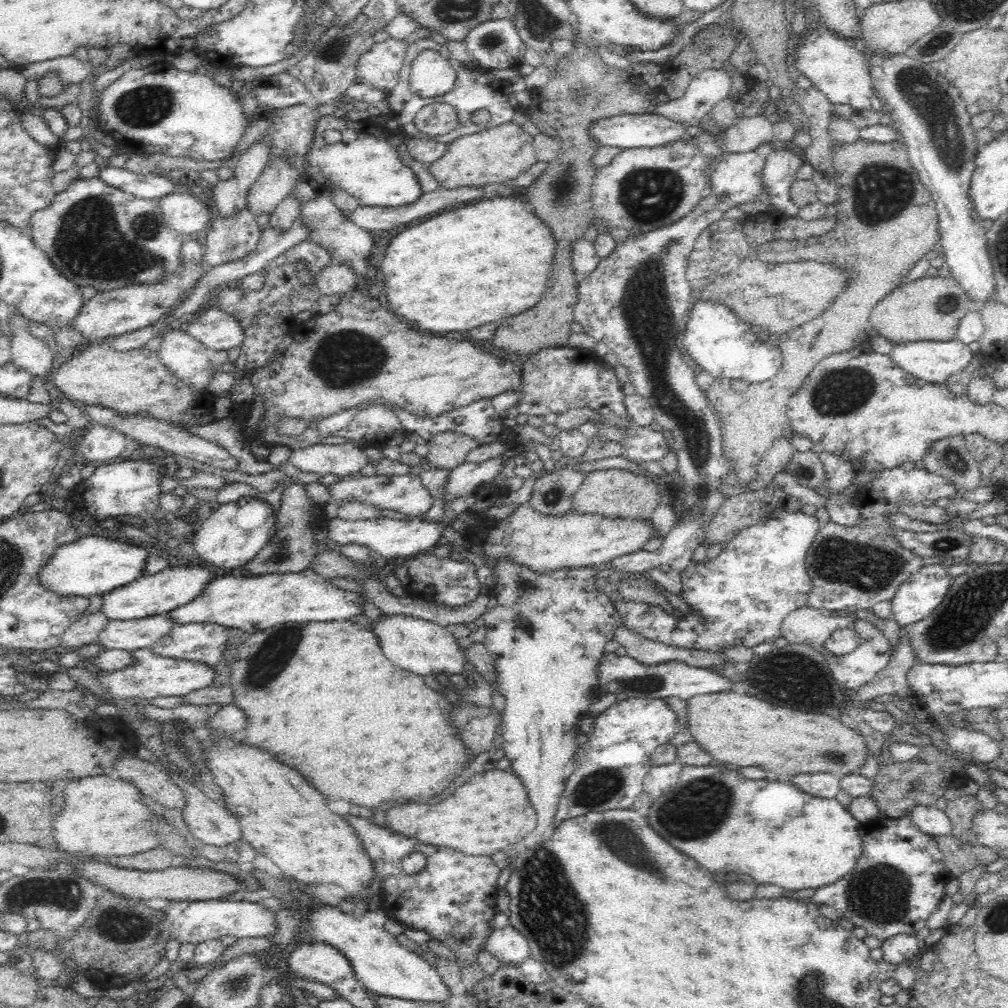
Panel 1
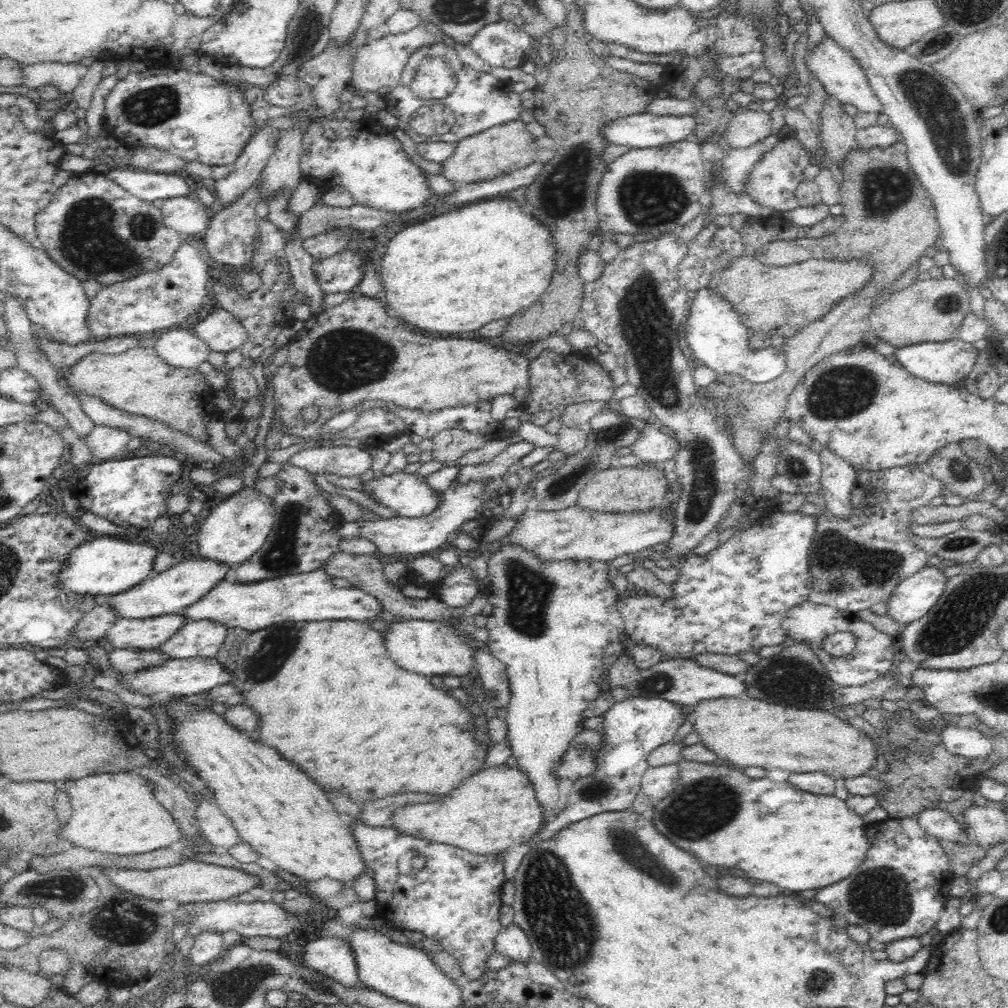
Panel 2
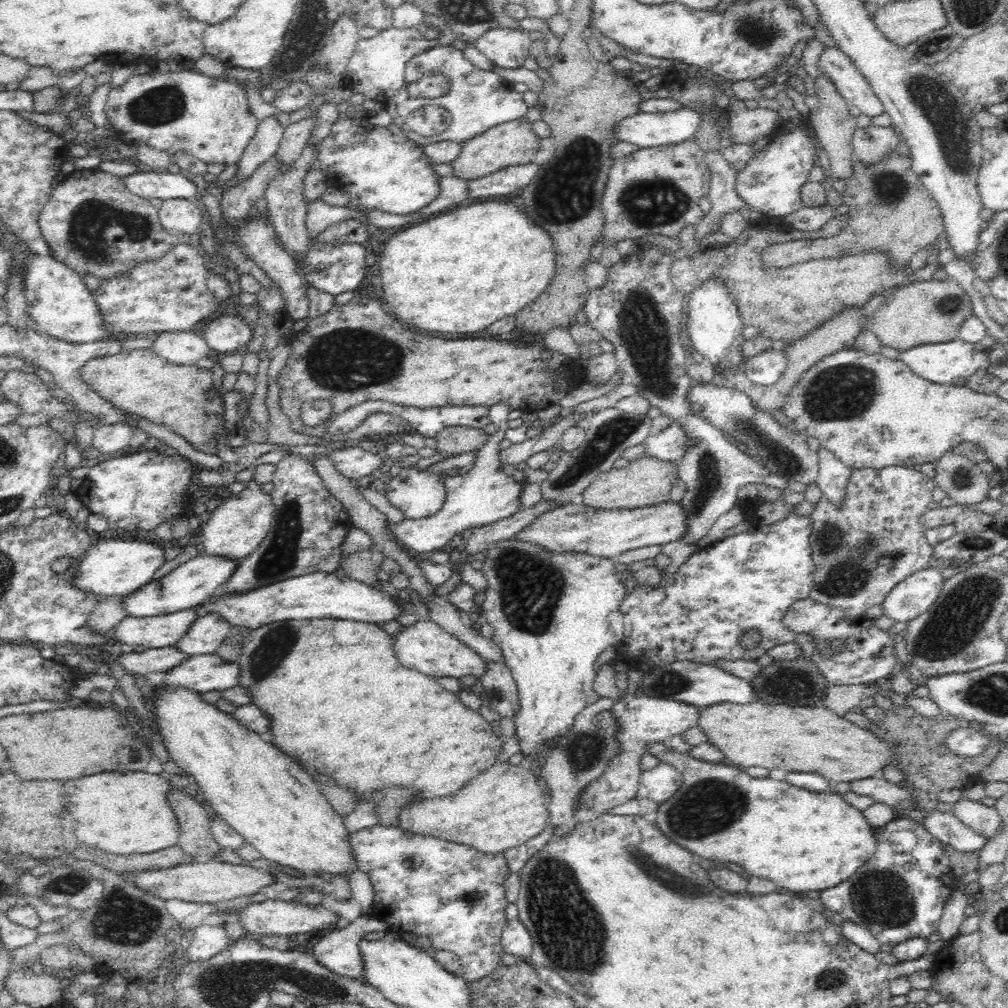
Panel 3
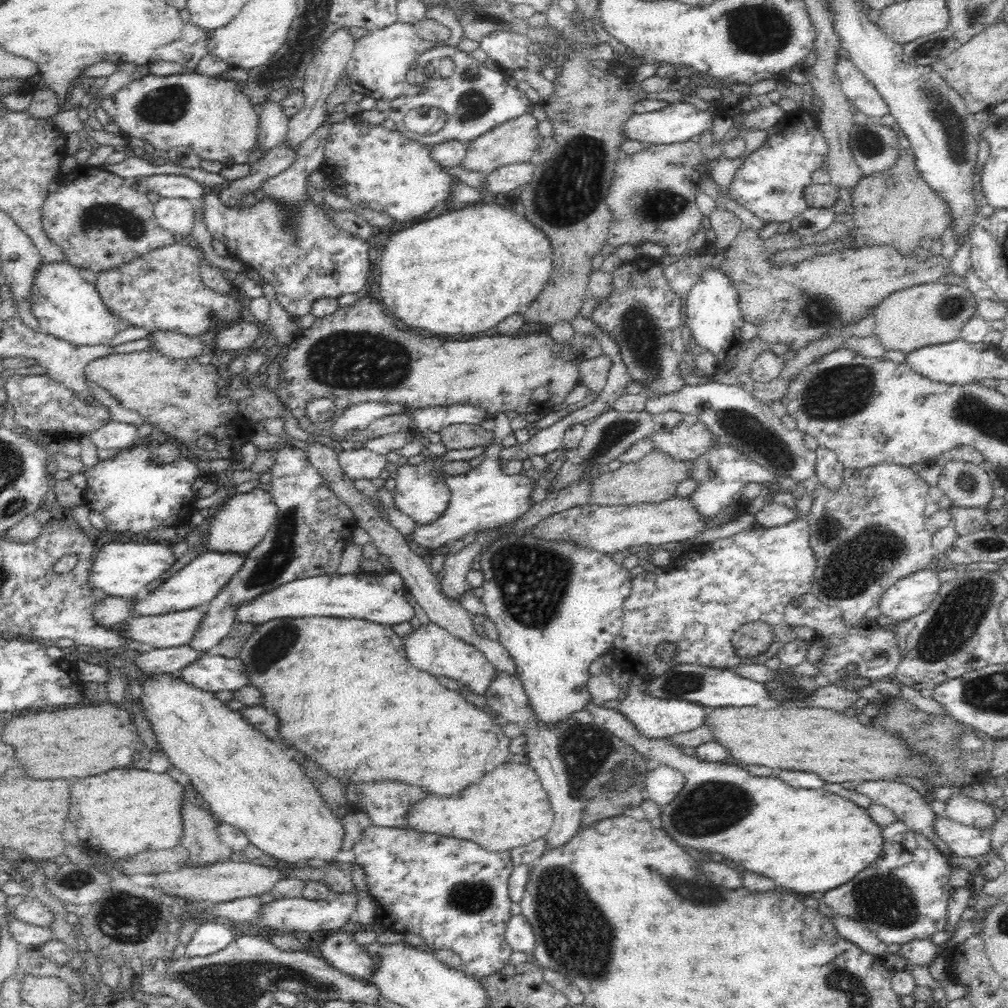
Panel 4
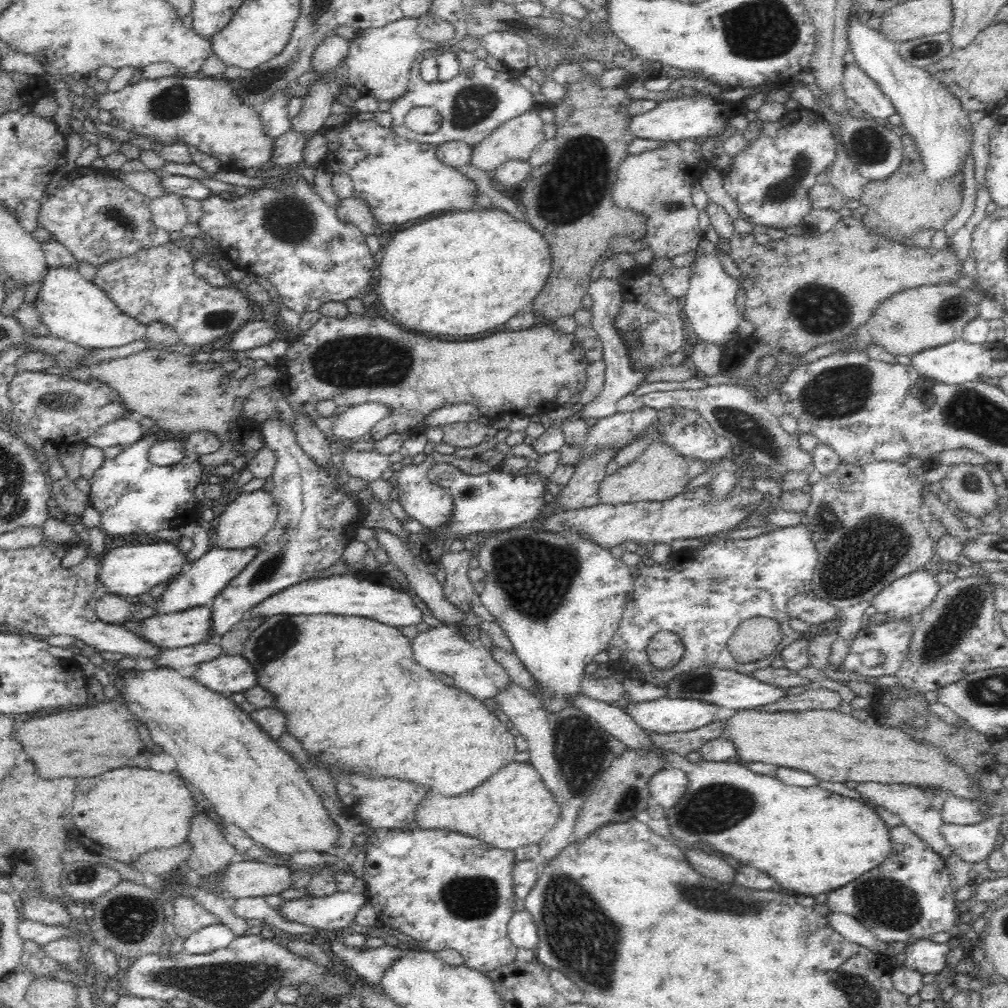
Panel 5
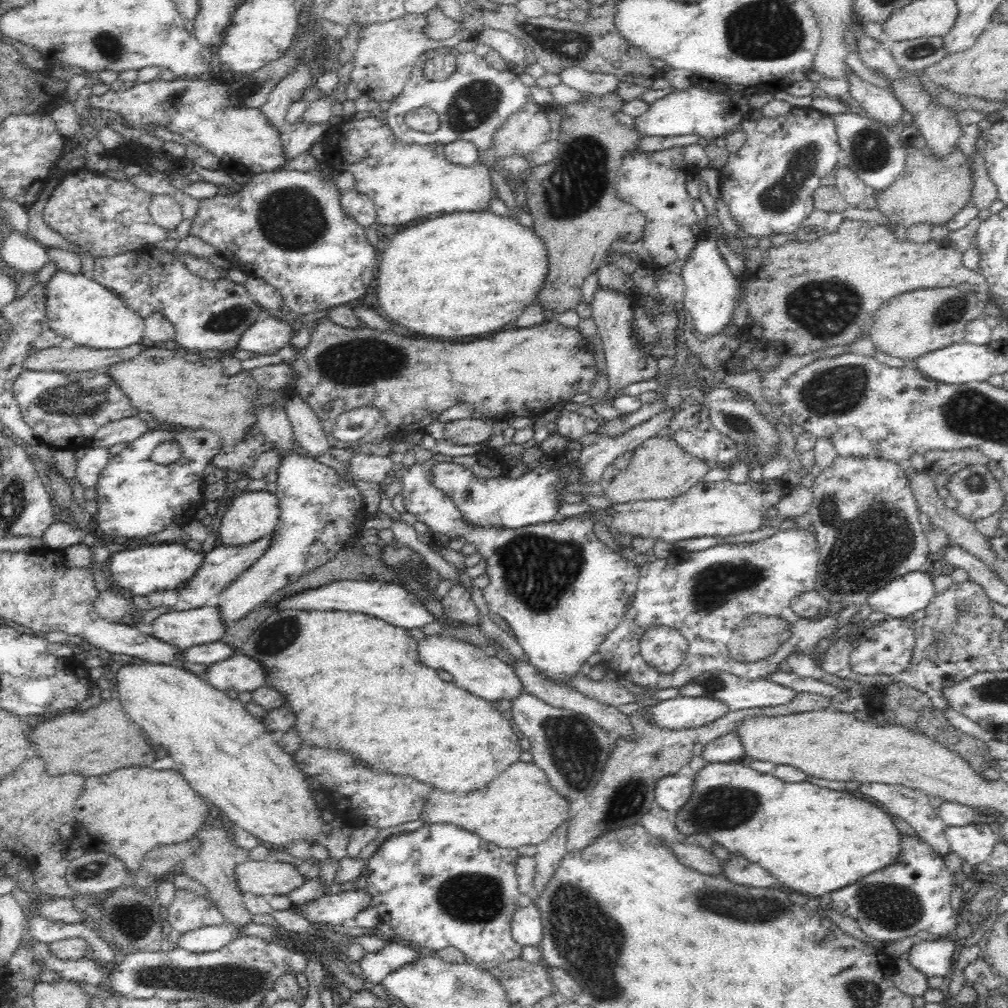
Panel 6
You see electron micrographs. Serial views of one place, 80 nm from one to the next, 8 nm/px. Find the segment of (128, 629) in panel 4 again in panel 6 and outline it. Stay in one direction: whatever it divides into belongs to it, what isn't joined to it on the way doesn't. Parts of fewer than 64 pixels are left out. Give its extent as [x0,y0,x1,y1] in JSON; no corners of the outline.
[151,606,229,650]

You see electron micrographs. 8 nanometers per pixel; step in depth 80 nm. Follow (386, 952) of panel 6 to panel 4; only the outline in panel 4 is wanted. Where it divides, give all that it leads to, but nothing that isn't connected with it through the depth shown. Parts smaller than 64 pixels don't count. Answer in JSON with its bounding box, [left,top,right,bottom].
[317,930,377,982]

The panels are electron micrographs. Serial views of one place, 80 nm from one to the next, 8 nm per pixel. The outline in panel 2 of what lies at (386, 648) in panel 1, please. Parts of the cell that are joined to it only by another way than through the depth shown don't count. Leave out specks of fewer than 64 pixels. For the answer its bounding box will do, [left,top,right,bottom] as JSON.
[383,619,478,680]

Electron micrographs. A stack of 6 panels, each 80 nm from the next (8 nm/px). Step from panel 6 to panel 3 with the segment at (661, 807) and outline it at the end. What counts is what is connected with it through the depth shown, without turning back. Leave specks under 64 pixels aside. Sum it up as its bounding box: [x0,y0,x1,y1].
[639,763,683,805]

